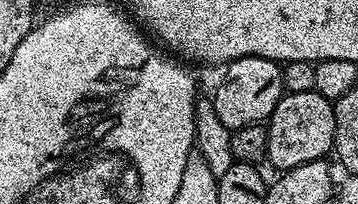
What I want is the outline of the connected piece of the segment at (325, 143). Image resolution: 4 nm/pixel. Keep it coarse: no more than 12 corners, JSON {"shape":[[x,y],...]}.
{"shape":[[290,92],[270,114],[277,170],[330,155],[333,105]]}

